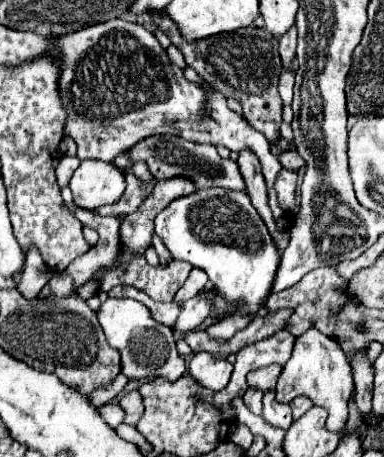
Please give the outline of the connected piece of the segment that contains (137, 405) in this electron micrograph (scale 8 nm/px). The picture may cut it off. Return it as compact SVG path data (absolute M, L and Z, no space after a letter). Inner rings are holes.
M134 390L134 392L128 392L120 402L118 402L124 410L124 424L136 424L136 420L144 414L144 404L140 400L140 392Z

